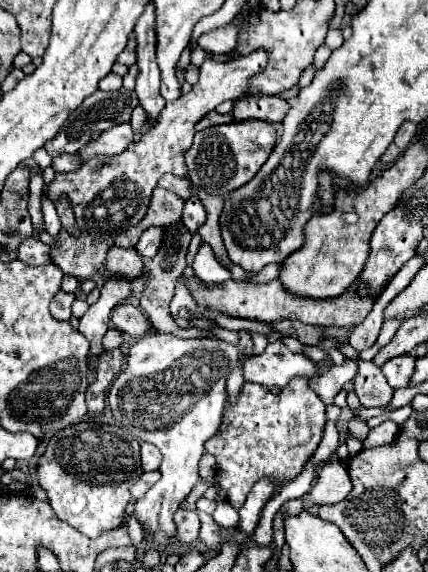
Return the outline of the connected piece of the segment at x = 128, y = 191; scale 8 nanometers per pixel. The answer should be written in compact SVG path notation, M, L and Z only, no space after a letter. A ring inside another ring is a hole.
M259 49L253 51L249 55L241 55L229 63L215 63L215 61L205 61L199 67L199 83L193 85L191 93L181 95L177 101L171 101L165 105L165 109L161 111L157 125L147 131L139 143L131 143L123 153L119 155L99 155L91 161L87 161L79 171L73 173L59 173L55 175L55 181L49 187L49 199L57 201L61 195L67 195L71 199L73 211L75 211L75 219L77 225L81 229L79 237L71 237L67 231L61 231L57 235L57 245L51 247L51 259L57 267L65 267L65 275L75 275L77 279L89 279L91 275L99 273L103 269L103 261L107 257L107 249L113 247L113 241L117 235L121 235L123 231L127 231L127 227L139 223L143 219L143 215L147 213L149 207L149 199L153 189L157 187L157 181L165 175L165 173L173 173L177 177L187 177L187 165L183 159L183 153L191 147L193 143L193 135L195 135L195 125L197 121L201 121L209 111L213 111L219 103L223 101L235 101L239 99L243 93L247 93L247 85L249 79L257 73L263 71L263 67L267 67L267 51Z

